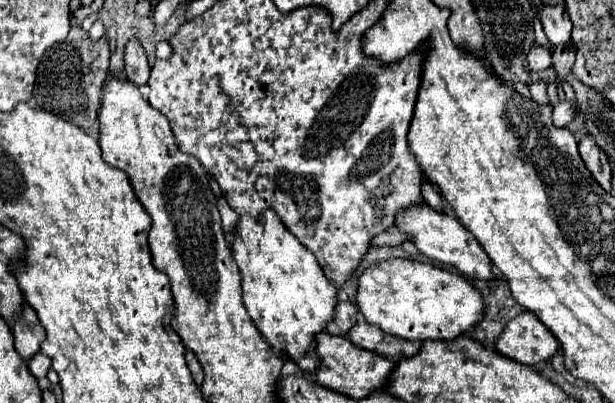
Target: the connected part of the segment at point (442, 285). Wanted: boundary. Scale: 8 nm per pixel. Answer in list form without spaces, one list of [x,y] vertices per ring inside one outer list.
[[[393,258],[367,268],[359,278],[357,306],[369,324],[403,340],[455,340],[485,316],[483,296],[463,276],[417,260]]]

